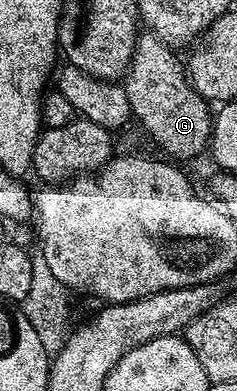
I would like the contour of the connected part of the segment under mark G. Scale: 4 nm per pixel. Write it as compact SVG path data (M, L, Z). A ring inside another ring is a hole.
M138 33L133 59L129 71L125 73L123 85L127 92L132 117L141 121L142 128L170 154L166 154L170 159L197 158L209 149L209 137L213 134L214 111L210 103L206 102L199 92L195 92L195 88L189 83L186 67L182 63L180 66L173 54L176 53L170 47L163 45L153 34Z

